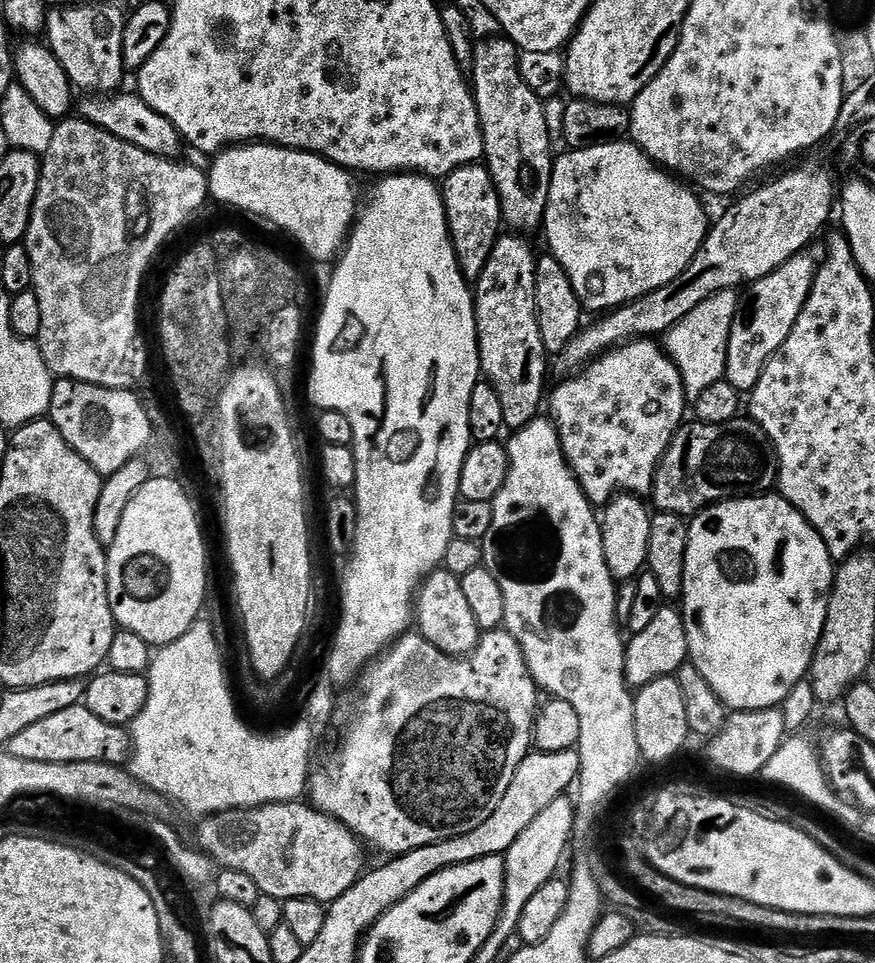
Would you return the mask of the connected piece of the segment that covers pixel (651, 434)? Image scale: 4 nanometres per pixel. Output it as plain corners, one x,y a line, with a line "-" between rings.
637,338
609,348
575,374
562,379
564,381
553,392
551,389
551,419
560,431
560,440
564,443
564,453
572,471
580,479
584,493
593,505
603,506
617,494
647,497
651,493
652,479
656,477
660,459
685,423
684,378
667,351
655,342
652,338

